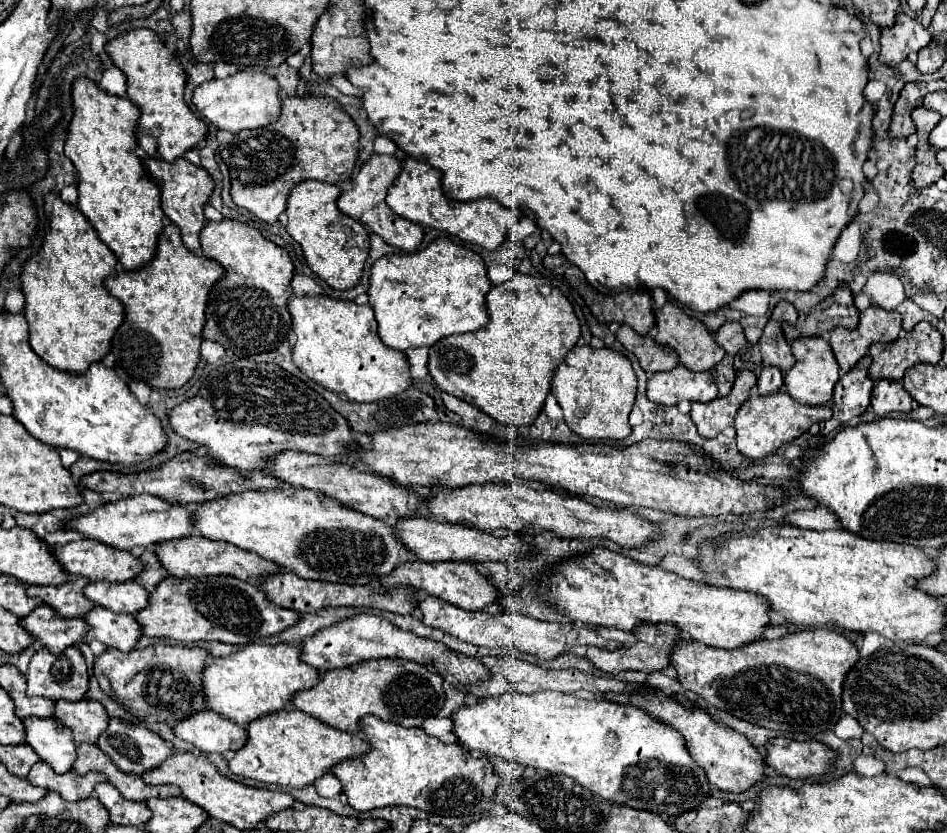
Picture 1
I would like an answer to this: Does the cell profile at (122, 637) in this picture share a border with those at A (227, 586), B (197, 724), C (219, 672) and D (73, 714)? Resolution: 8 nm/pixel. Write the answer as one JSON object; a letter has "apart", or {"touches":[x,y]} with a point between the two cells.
{"A":{"touches":[138,625]},"B":"apart","C":"apart","D":"apart"}

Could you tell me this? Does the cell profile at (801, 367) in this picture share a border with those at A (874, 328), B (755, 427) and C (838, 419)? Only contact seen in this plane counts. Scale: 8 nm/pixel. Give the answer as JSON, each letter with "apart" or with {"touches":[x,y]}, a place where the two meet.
{"A":{"touches":[834,355]},"B":{"touches":[803,402]},"C":{"touches":[834,388]}}

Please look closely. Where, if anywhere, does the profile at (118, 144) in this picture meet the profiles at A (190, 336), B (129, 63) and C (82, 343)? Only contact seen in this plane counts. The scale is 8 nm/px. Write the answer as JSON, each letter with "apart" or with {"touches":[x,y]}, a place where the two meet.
{"A":{"touches":[153,254]},"B":{"touches":[136,121]},"C":{"touches":[96,233]}}

